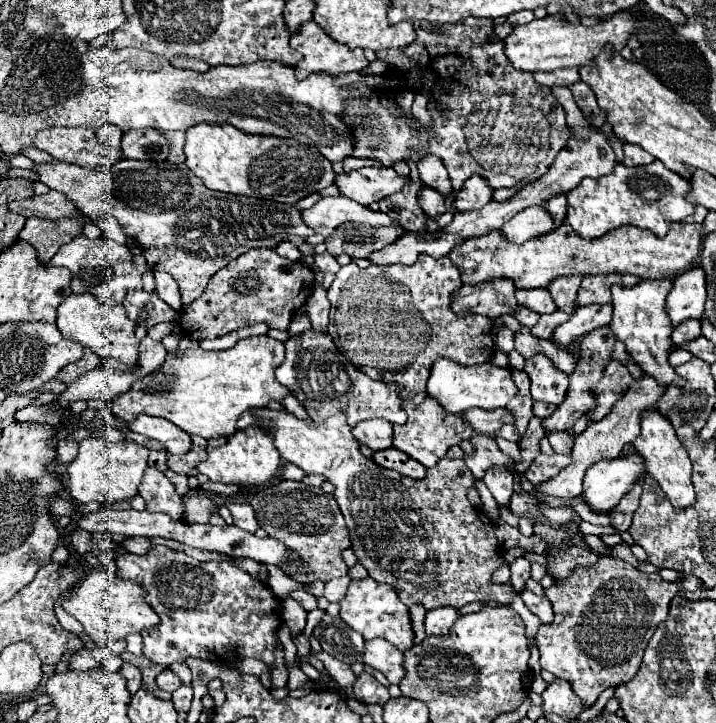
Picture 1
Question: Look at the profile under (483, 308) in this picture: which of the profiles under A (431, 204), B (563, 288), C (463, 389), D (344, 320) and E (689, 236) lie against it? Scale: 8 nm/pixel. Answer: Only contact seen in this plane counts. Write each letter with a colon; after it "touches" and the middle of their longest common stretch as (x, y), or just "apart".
A: apart
B: apart
C: apart
D: touches (465, 315)
E: touches (493, 280)

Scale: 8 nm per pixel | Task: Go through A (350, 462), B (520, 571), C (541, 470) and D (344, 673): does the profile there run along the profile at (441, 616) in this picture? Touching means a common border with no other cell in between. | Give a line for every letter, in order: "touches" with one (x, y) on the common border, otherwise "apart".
A: touches (443, 607)
B: apart
C: apart
D: apart

